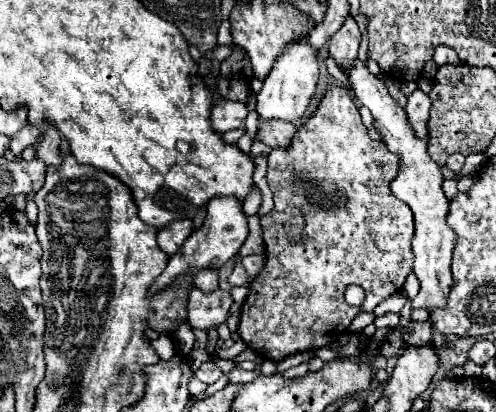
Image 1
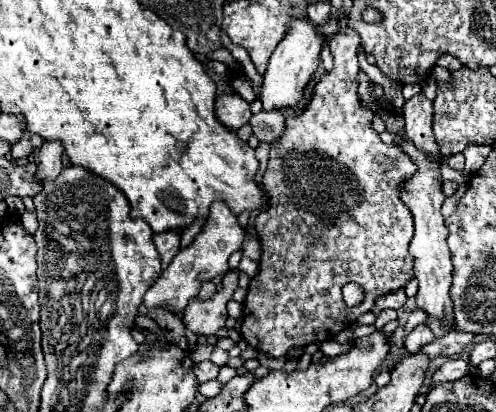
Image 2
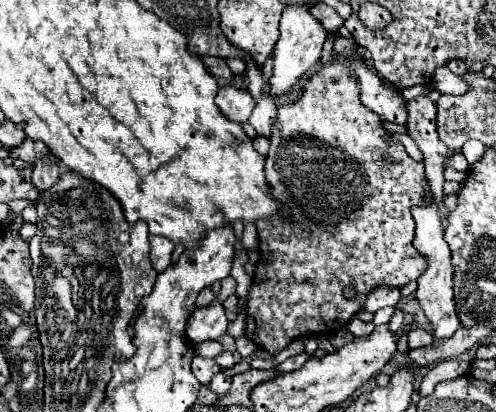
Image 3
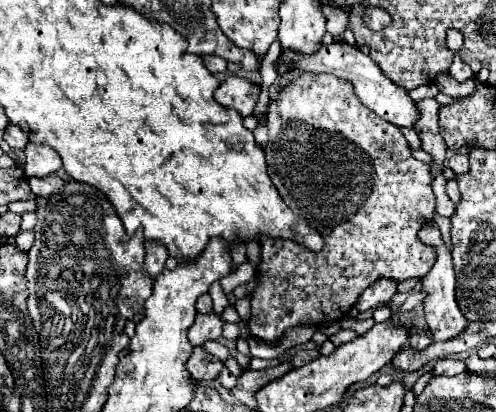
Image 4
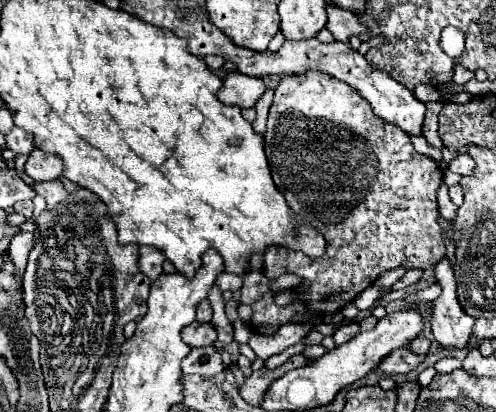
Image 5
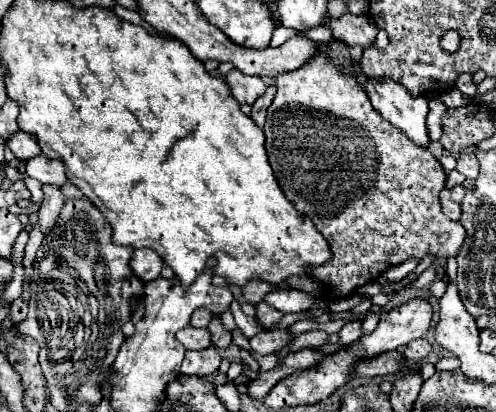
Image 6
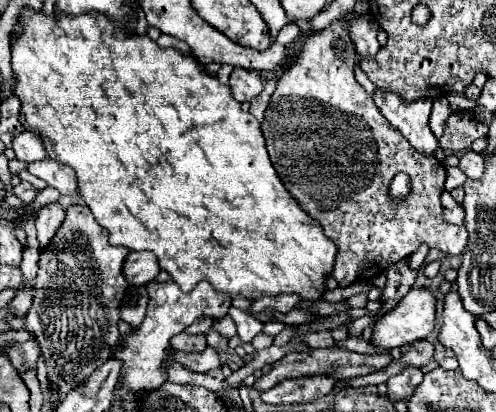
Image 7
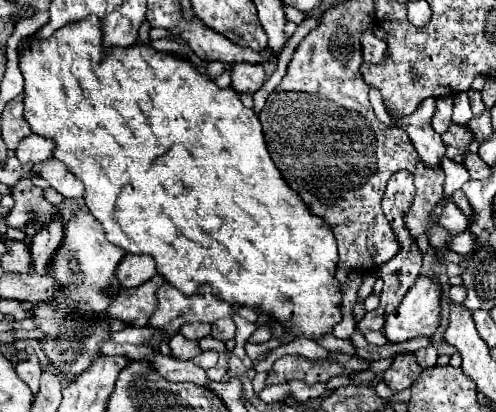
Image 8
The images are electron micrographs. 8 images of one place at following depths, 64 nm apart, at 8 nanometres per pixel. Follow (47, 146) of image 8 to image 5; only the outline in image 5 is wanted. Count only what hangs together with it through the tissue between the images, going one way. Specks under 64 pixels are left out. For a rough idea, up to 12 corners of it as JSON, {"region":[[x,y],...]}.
{"region":[[18,126],[6,134],[14,154],[32,152],[32,138]]}

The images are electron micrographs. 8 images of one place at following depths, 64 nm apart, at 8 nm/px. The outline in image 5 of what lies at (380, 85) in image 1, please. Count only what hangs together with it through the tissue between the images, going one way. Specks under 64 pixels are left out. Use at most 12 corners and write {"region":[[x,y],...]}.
{"region":[[446,256],[434,266],[442,292],[430,304],[440,346],[466,348],[476,320],[458,304]]}

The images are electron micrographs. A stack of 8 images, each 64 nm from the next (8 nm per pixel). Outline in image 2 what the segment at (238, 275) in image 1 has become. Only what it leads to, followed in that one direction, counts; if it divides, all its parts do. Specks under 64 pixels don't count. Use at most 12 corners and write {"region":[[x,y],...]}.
{"region":[[238,270],[224,288],[184,308],[186,328],[216,334],[226,326],[226,304],[238,288]]}

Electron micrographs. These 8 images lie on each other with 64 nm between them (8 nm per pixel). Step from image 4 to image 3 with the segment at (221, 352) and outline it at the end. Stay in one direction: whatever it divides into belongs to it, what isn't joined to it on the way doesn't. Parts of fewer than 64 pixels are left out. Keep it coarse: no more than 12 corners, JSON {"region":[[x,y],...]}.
{"region":[[216,340],[196,344],[194,354],[216,358],[224,348]]}

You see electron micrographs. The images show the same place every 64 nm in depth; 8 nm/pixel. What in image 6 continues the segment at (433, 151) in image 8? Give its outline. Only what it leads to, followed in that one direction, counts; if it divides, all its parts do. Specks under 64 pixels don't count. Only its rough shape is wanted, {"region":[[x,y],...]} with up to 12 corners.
{"region":[[366,78],[374,110],[414,144],[430,142],[428,100],[388,78]]}

